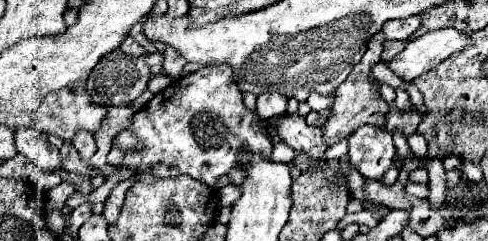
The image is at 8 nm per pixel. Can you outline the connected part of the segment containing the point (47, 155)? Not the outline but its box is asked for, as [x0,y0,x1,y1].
[16,128,60,172]

